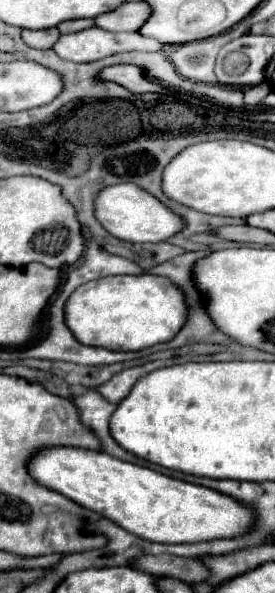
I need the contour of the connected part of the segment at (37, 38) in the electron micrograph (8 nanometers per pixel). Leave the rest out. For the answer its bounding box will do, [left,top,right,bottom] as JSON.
[21,28,59,48]

